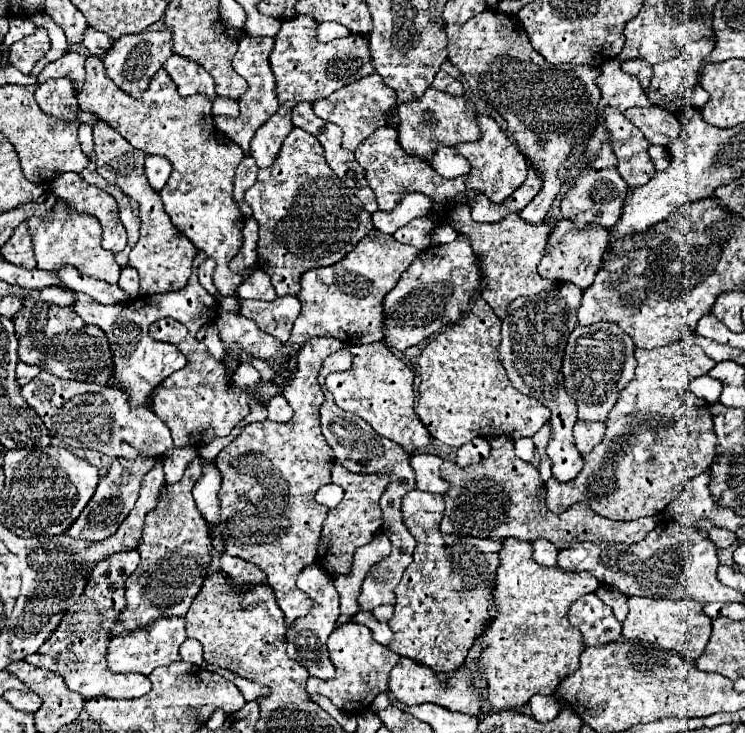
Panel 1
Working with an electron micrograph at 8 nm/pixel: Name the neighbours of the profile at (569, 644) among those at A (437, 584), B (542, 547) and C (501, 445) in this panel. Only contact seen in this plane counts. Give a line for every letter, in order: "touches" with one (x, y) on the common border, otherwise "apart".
A: touches (491, 590)
B: touches (538, 562)
C: touches (517, 539)

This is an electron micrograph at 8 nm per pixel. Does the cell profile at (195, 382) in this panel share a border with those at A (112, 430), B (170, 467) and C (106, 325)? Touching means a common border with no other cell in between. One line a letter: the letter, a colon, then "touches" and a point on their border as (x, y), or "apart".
A: touches (163, 424)
B: touches (186, 445)
C: touches (172, 343)

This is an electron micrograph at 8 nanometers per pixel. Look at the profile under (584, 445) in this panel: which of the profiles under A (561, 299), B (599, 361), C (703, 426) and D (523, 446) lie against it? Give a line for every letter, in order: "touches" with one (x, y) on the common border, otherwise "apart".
A: touches (574, 440)
B: touches (591, 421)
C: touches (598, 442)
D: apart

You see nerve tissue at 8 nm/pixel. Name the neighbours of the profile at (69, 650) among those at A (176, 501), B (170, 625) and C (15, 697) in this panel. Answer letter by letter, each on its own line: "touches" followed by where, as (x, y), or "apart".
A: touches (124, 590)
B: touches (116, 672)
C: apart

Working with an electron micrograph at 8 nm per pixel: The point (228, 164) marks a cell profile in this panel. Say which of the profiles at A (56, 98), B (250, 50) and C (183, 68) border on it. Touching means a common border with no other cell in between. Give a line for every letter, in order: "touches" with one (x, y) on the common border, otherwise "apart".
A: touches (85, 110)
B: touches (215, 125)
C: touches (180, 92)

